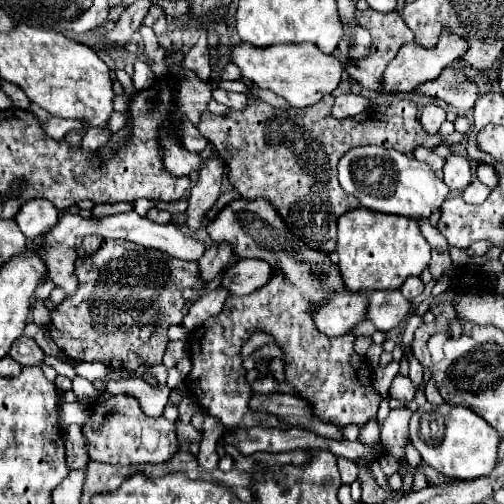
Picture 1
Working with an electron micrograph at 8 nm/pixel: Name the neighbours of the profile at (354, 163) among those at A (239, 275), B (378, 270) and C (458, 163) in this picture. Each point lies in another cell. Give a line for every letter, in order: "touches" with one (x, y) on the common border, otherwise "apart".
A: apart
B: touches (388, 212)
C: touches (446, 185)

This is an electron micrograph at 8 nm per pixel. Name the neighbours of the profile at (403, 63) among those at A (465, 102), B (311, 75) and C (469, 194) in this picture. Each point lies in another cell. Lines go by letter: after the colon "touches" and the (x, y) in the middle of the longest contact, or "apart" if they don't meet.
A: touches (435, 77)
B: apart
C: apart

